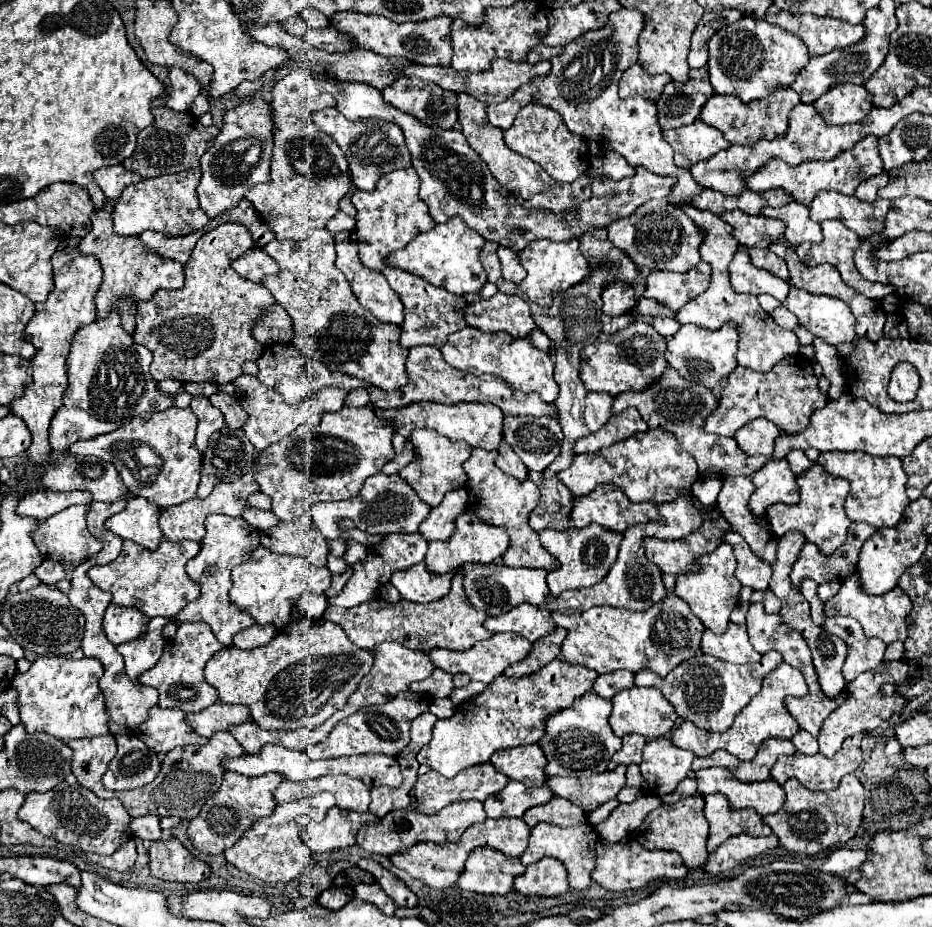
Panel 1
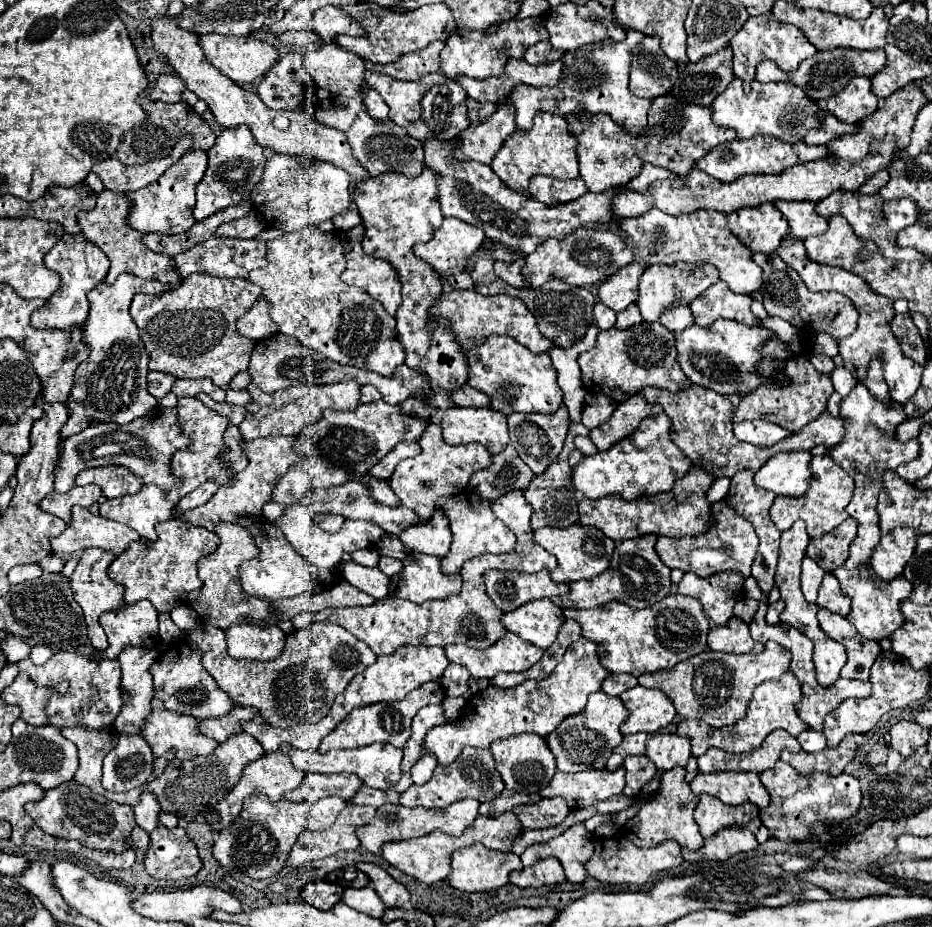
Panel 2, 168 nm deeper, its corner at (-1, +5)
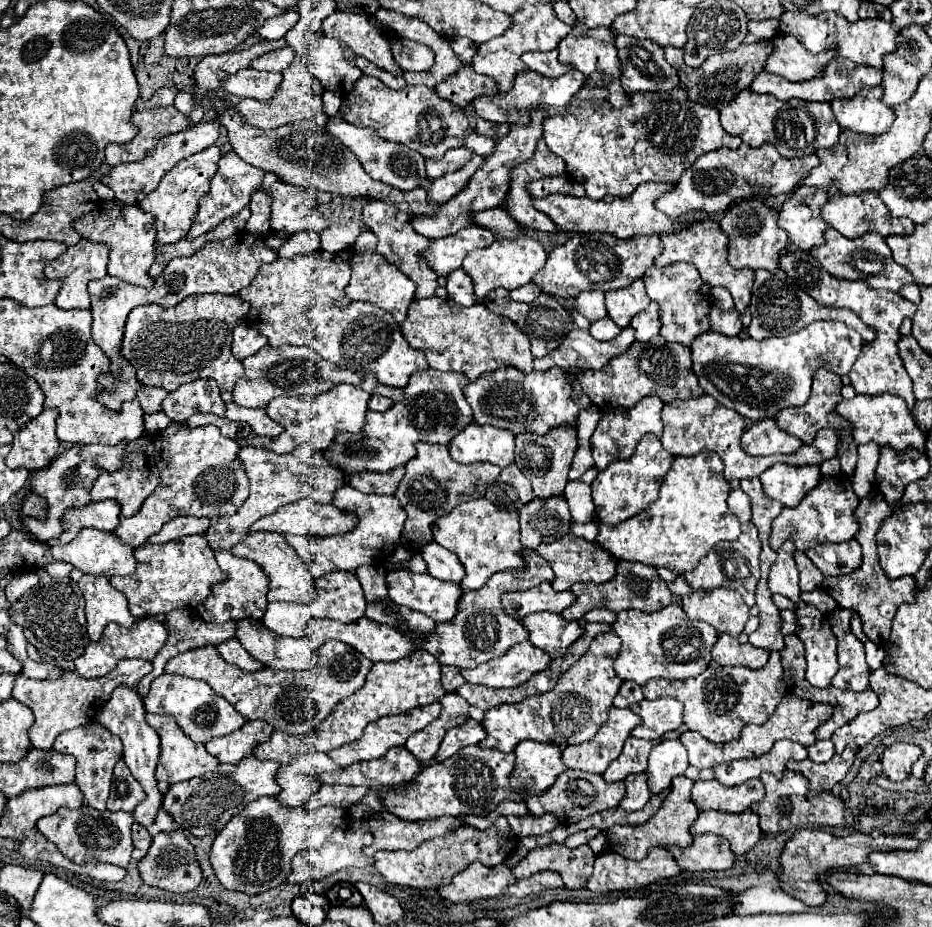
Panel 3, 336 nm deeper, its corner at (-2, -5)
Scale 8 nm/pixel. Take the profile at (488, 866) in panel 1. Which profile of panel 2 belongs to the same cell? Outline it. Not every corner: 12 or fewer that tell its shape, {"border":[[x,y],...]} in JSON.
{"border":[[472,845],[452,855],[448,883],[494,891],[518,855]]}

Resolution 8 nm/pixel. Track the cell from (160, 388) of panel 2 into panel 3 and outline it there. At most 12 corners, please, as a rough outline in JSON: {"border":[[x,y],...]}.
{"border":[[141,385],[137,399],[145,413],[161,411],[167,391]]}

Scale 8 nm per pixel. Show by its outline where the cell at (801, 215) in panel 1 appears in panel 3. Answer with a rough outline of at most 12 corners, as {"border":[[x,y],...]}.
{"border":[[799,185],[777,223],[795,249],[825,243],[827,187]]}

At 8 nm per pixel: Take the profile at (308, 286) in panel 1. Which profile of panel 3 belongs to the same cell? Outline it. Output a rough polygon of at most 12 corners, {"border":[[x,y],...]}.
{"border":[[313,251],[237,293],[271,347],[403,389],[429,369],[387,311],[333,307],[349,265]]}

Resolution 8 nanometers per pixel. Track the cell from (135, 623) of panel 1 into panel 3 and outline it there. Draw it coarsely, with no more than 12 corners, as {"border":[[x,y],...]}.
{"border":[[153,617],[109,623],[91,641],[75,671],[107,675],[121,659],[153,661],[167,631]]}

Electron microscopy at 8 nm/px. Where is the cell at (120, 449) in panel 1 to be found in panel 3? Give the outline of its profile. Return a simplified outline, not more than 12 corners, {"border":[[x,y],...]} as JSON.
{"border":[[127,443],[73,445],[35,471],[27,493],[43,519],[17,517],[41,543],[63,533],[63,513],[91,503],[95,465],[121,467]]}

